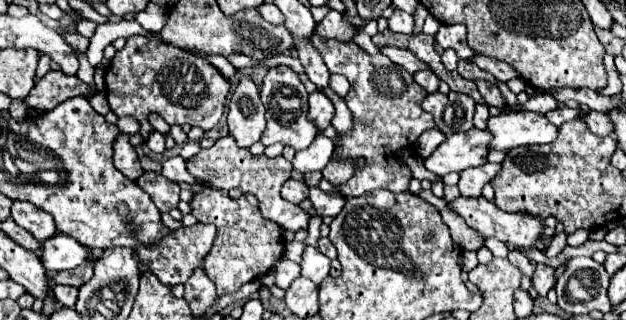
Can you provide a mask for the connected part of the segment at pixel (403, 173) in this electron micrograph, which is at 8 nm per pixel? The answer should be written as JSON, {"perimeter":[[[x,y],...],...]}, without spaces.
{"perimeter":[[[313,32],[309,40],[319,50],[329,72],[343,74],[351,82],[351,92],[347,94],[345,102],[353,114],[355,126],[349,132],[339,132],[339,142],[335,144],[333,154],[337,154],[337,158],[365,160],[363,168],[355,168],[353,176],[335,188],[351,196],[363,196],[375,188],[385,188],[391,192],[409,190],[413,174],[407,164],[399,164],[399,152],[413,148],[425,130],[435,128],[433,116],[421,108],[421,102],[427,96],[425,88],[421,88],[413,76],[405,72],[405,68],[399,68],[383,54],[369,56],[355,44],[323,38],[317,32]]]}

